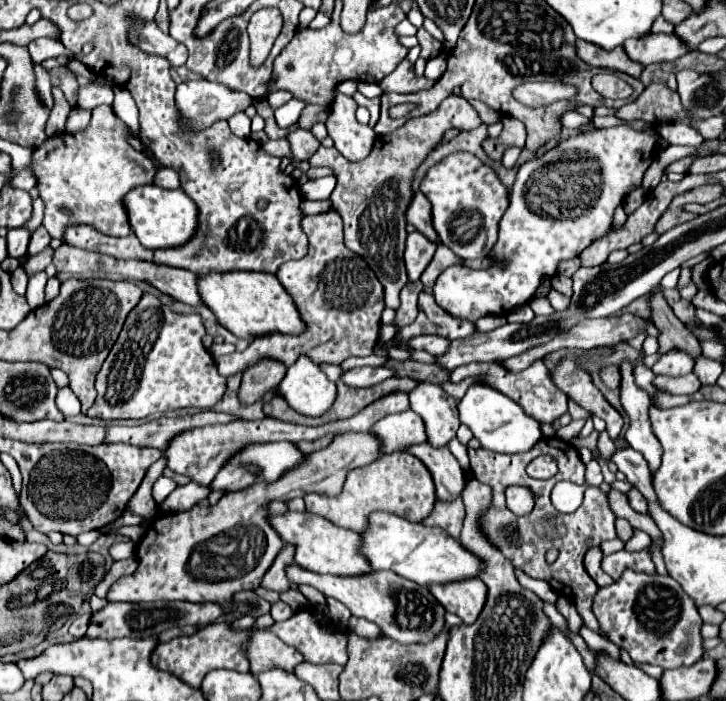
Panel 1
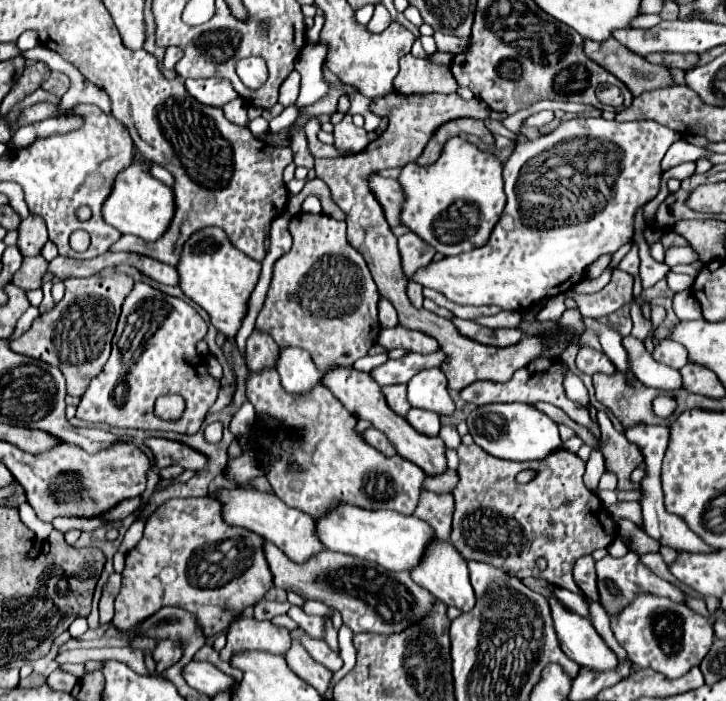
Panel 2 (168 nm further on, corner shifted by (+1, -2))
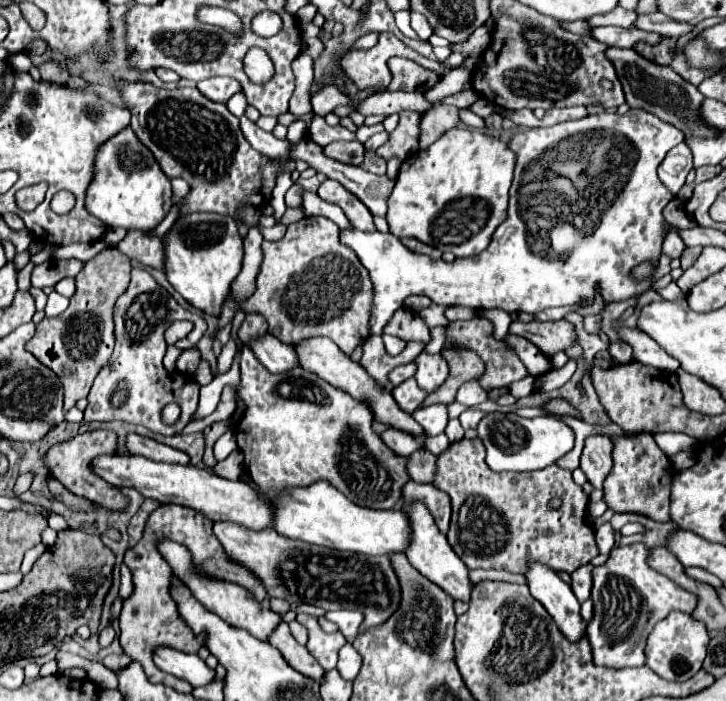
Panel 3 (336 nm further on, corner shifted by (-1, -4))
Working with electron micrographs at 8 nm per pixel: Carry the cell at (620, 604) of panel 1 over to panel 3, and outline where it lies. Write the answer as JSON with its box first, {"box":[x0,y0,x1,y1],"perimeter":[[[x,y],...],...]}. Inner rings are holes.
{"box":[645,611,709,681],"perimeter":[[[673,611],[669,613],[669,617],[661,619],[647,637],[645,645],[647,665],[667,681],[687,681],[701,669],[707,645],[709,645],[707,627],[701,621],[693,619],[689,613]]]}

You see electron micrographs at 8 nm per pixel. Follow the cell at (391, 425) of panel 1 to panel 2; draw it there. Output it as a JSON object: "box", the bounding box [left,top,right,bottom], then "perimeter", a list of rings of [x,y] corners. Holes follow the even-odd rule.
{"box":[405,407,439,435],"perimeter":[[[413,407],[407,417],[405,417],[417,431],[425,433],[425,435],[439,435],[439,415],[427,409],[417,409]]]}

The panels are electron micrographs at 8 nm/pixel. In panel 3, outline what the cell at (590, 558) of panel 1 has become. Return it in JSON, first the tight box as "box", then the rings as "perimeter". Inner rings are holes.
{"box":[571,563,593,603],"perimeter":[[[587,563],[571,573],[571,589],[573,589],[575,597],[579,599],[579,603],[583,603],[591,597],[591,571],[593,571],[593,565]]]}

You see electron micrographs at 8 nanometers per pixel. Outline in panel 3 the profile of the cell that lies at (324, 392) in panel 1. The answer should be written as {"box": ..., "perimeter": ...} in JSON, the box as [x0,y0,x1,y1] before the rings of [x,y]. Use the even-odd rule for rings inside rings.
{"box":[251,335,299,373],"perimeter":[[[265,335],[251,343],[255,357],[271,371],[271,373],[287,373],[289,369],[299,365],[299,357],[293,345],[285,345],[277,341],[273,335]]]}

